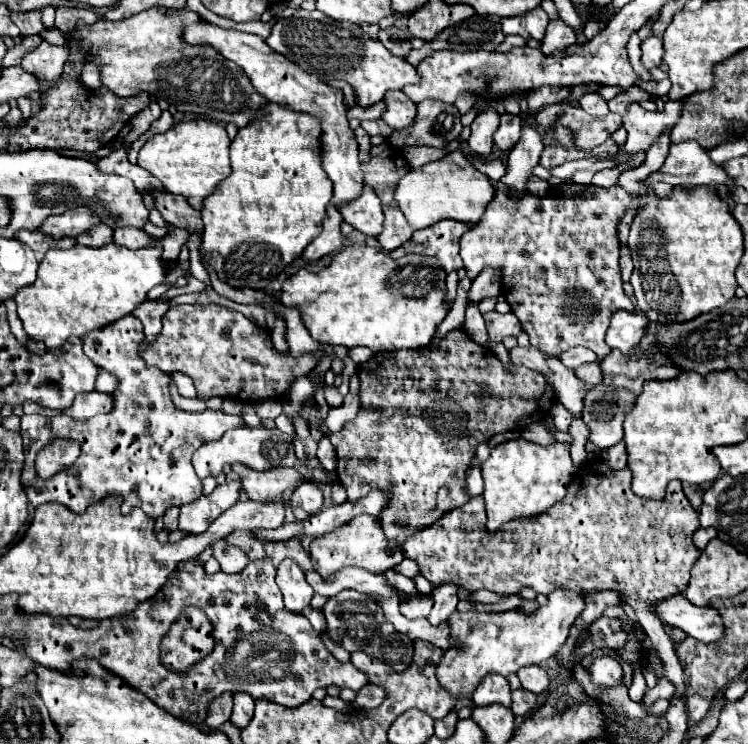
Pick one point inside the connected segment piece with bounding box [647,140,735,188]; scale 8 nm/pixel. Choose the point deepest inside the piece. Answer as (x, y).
(687, 165)

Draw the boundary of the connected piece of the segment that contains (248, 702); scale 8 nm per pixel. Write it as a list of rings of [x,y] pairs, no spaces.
[[[235,694],[235,706],[233,706],[233,714],[231,714],[231,722],[237,726],[237,728],[245,728],[251,718],[253,718],[253,708],[255,708],[255,702],[253,698],[249,698],[247,694]]]

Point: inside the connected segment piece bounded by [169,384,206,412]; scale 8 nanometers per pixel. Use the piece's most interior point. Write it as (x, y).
(196, 404)

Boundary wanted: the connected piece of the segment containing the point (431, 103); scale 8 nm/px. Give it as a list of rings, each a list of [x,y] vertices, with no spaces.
[[[425,100],[417,104],[417,122],[409,130],[395,130],[389,138],[393,146],[435,146],[441,148],[443,142],[459,140],[463,130],[461,114],[455,104],[441,100]]]

